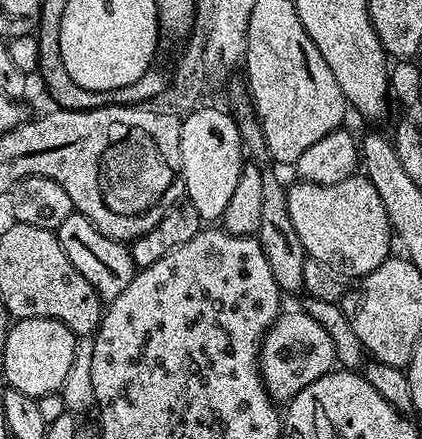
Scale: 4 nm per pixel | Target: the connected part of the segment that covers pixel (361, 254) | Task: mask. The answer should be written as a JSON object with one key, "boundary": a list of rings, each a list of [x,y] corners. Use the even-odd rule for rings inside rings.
{"boundary":[[[355,174],[335,184],[297,183],[291,183],[286,189],[288,214],[309,259],[346,278],[367,276],[388,259],[392,241],[390,219],[370,179]]]}

